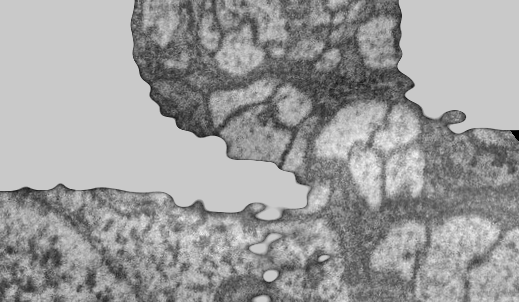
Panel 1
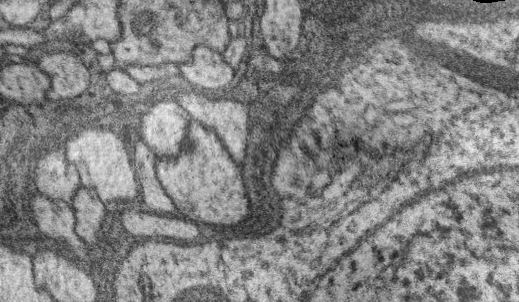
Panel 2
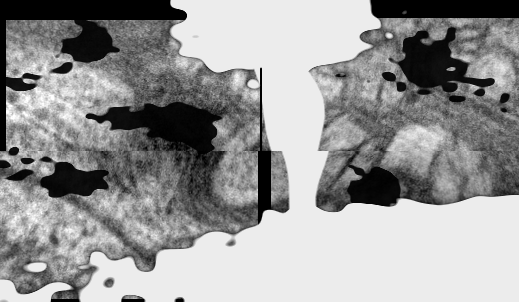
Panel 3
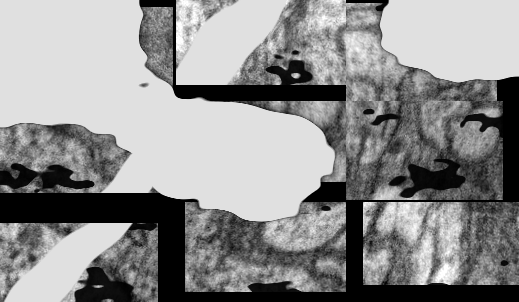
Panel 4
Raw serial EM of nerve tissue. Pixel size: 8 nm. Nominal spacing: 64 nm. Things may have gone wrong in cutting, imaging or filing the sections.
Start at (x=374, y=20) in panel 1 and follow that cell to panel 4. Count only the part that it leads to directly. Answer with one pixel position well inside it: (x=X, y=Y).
(x=437, y=112)

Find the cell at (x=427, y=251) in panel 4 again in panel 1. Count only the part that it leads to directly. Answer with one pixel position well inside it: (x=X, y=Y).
(x=365, y=170)

